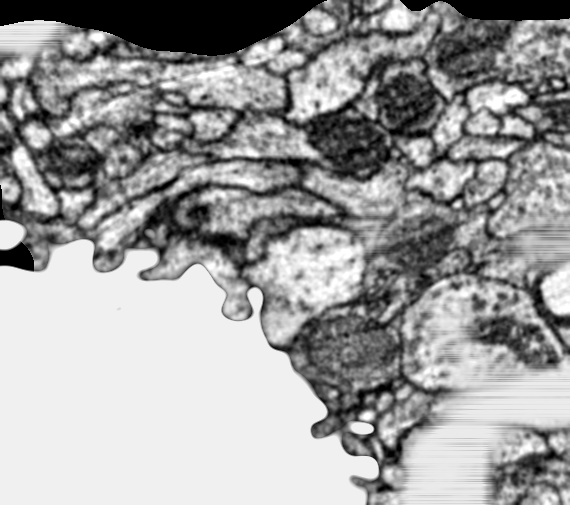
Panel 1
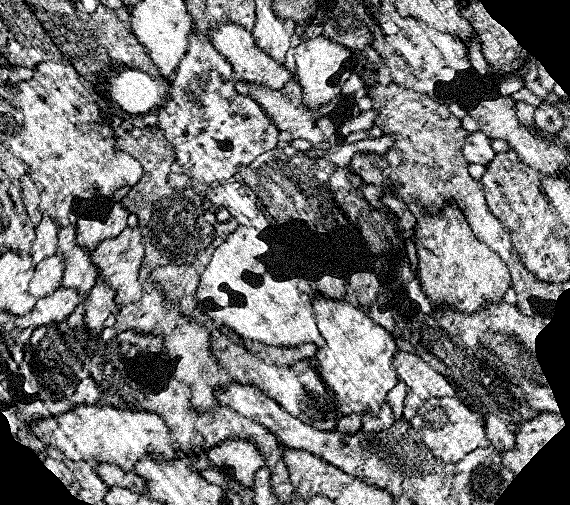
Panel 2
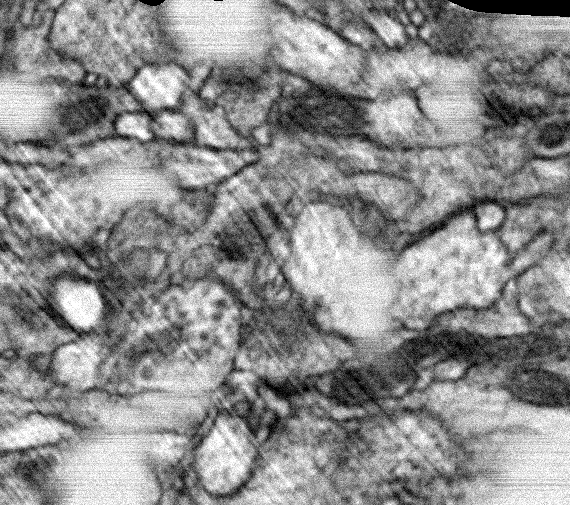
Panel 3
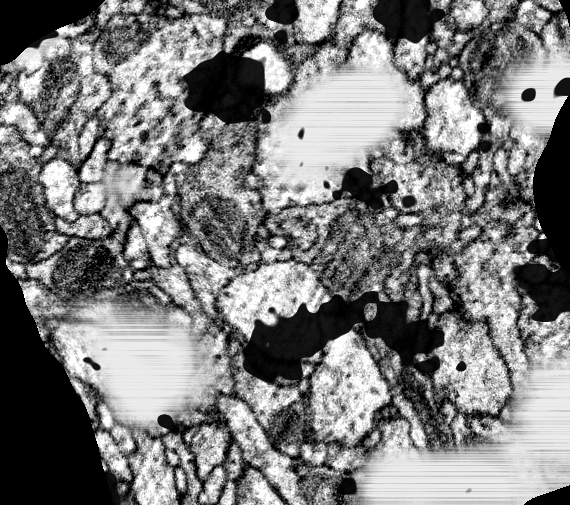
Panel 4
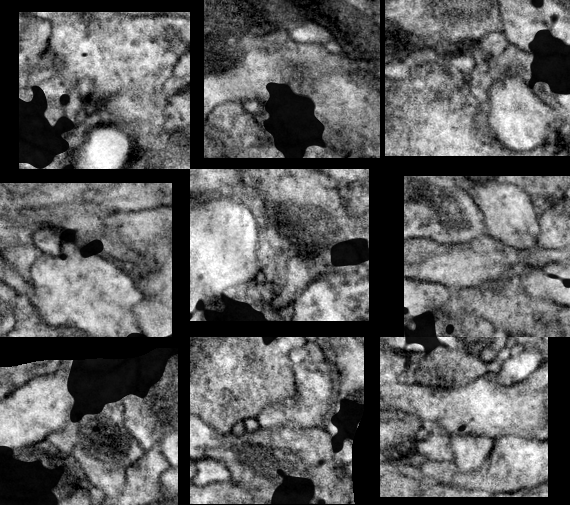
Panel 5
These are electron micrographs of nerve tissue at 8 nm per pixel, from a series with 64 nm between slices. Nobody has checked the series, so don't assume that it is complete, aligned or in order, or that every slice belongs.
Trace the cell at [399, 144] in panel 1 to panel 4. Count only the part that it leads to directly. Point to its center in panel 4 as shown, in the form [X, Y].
[136, 243]

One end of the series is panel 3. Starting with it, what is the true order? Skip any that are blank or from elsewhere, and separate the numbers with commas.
3, 5, 1, 2, 4

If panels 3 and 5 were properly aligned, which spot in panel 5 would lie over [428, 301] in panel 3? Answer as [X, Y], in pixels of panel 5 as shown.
[103, 322]

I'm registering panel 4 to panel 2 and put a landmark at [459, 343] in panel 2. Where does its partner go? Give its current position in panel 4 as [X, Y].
[446, 427]

